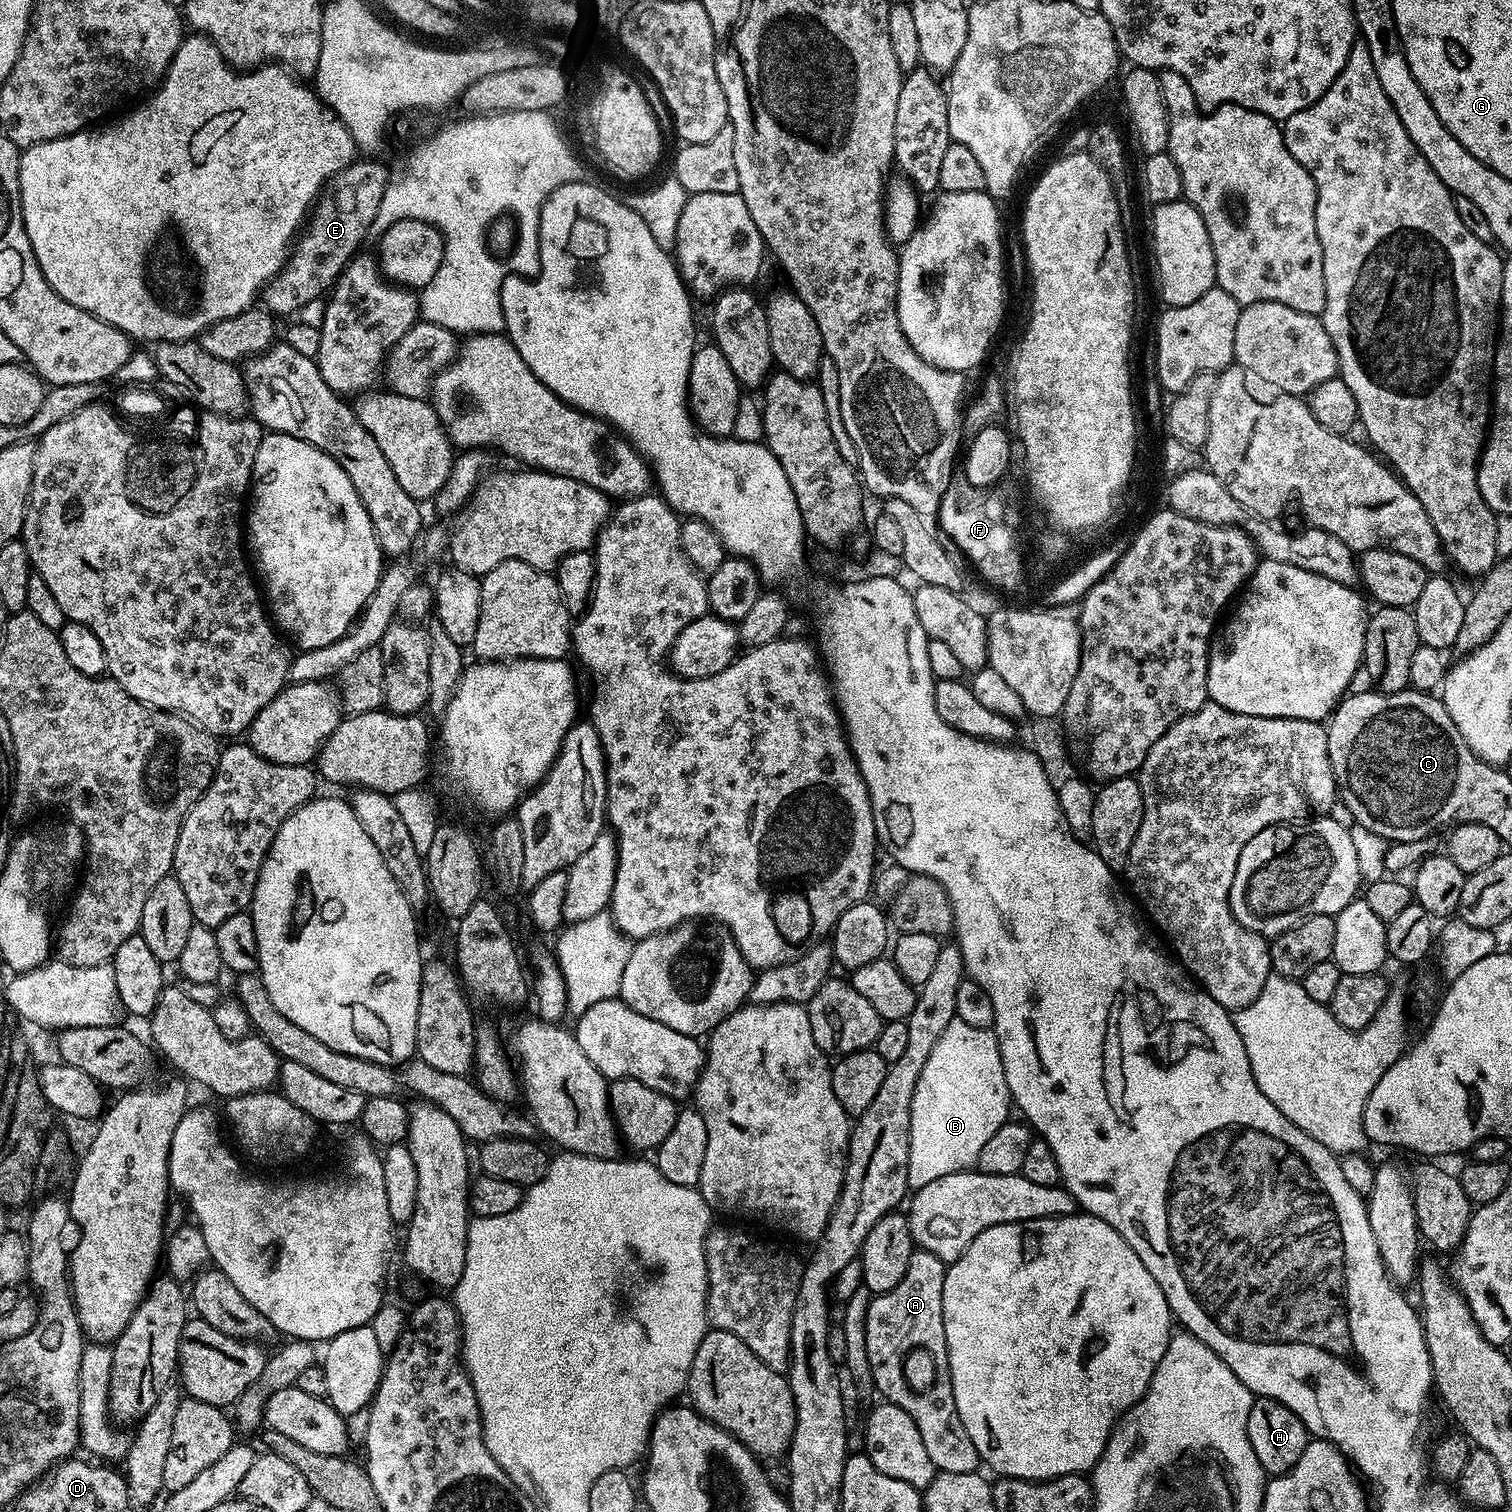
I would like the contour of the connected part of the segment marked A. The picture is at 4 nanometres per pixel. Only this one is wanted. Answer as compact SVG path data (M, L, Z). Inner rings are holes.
M923 1250L913 1251L902 1282L898 1282L894 1290L871 1297L872 1305L864 1320L864 1344L868 1347L867 1363L870 1368L892 1368L892 1372L896 1372L888 1384L900 1384L900 1388L883 1388L879 1395L884 1397L887 1392L892 1392L891 1403L910 1414L920 1438L920 1448L923 1455L924 1452L928 1455L933 1469L950 1474L966 1474L977 1471L982 1461L978 1450L974 1450L974 1442L970 1442L970 1434L966 1434L966 1426L962 1426L962 1416L956 1413L954 1406L953 1382L948 1369L946 1321L942 1314L942 1286L945 1279L945 1261ZM884 1352L892 1354L892 1364L884 1364ZM924 1352L935 1357L935 1383L923 1388L912 1388L912 1384L920 1384L920 1376L907 1376L906 1368L910 1367L912 1372L923 1368Z

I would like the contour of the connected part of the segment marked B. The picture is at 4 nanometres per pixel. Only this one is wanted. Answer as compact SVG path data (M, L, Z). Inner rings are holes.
M958 1019L952 1020L950 1026L946 1026L946 1030L942 1030L942 1038L938 1038L938 1042L934 1042L934 1050L930 1050L930 1058L926 1058L926 1066L922 1066L922 1074L918 1074L918 1086L914 1086L914 1102L910 1106L909 1189L915 1190L922 1186L927 1186L930 1182L934 1182L934 1178L946 1178L946 1174L969 1171L969 1169L975 1165L978 1154L982 1154L982 1146L986 1146L986 1141L988 1141L1003 1124L1008 1123L1010 1119L1008 1108L1010 1109L1010 1097L1008 1095L1008 1087L1006 1086L1006 1074L1002 1070L1000 1044L996 1040L995 1031L986 1028L966 1026L966 1022L962 1022Z

